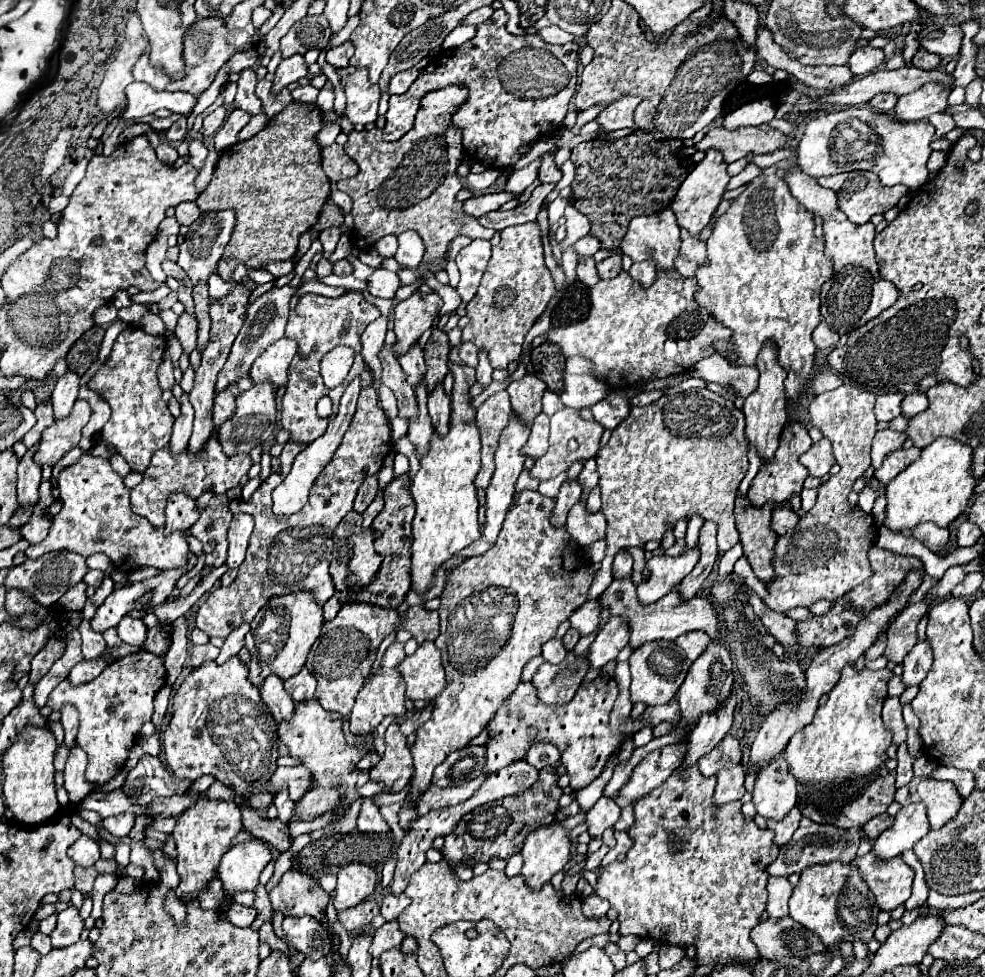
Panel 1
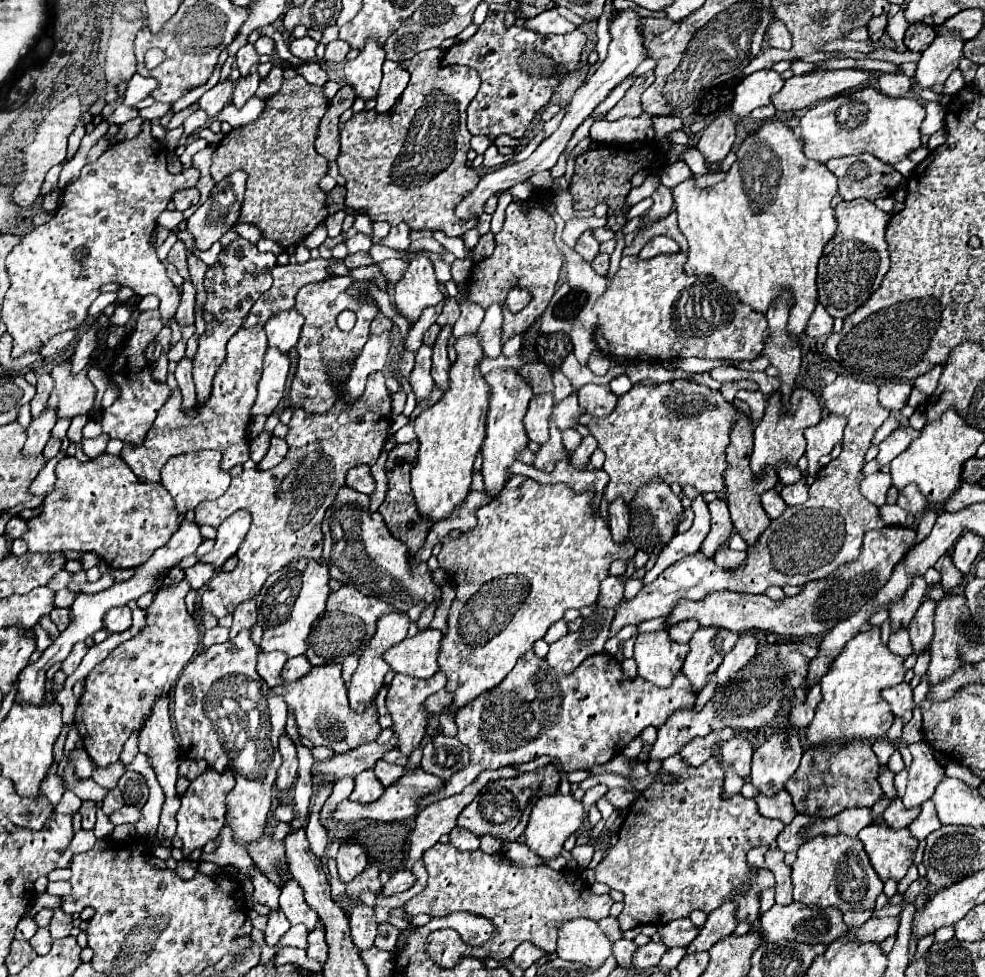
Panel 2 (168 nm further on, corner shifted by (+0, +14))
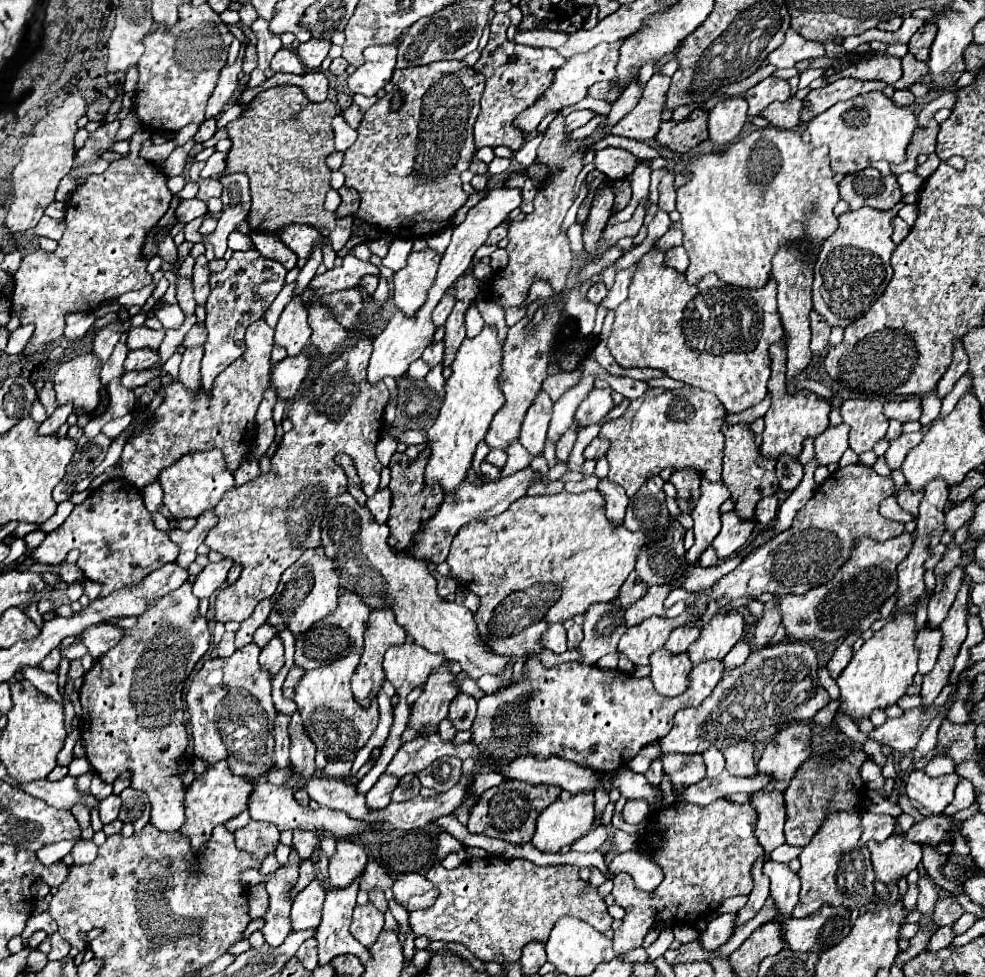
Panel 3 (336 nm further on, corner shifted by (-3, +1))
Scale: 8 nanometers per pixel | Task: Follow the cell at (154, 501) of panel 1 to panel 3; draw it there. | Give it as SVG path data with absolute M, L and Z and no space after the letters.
M264 319L252 323L246 329L246 351L232 365L228 365L212 385L212 399L200 389L198 395L190 395L182 383L174 381L164 387L164 401L154 411L150 427L142 435L132 435L126 441L126 447L120 457L122 475L128 483L138 489L158 481L158 473L164 467L170 467L180 457L196 451L220 449L230 473L234 473L244 457L252 451L254 445L254 427L256 411L262 401L264 391L270 383L270 353L274 347L274 329L266 325Z

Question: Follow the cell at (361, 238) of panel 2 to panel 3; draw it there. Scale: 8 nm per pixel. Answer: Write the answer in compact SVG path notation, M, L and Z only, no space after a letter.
M346 255L340 267L334 267L322 275L316 275L308 283L308 287L310 291L314 291L316 297L330 295L342 289L356 287L362 275L380 275L380 269L370 261L362 261L362 259L356 259L354 255Z

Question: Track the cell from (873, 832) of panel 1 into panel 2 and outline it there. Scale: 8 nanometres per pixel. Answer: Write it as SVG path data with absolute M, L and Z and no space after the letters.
M895 798L891 802L891 806L883 812L883 822L887 822L887 826L891 826L891 828L907 828L919 816L919 812L921 812L921 808L907 810L903 806L903 802L899 798Z

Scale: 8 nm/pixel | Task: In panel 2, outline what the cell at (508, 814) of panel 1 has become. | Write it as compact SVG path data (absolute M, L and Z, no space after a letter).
M549 764L539 768L539 772L527 772L527 774L519 774L511 780L499 780L497 782L497 794L485 792L479 794L461 814L457 820L457 826L467 828L469 832L473 832L475 836L483 836L483 834L493 834L495 838L501 838L503 842L515 842L527 828L529 822L529 812L533 808L533 804L537 802L539 796L543 794L553 794L559 788L559 770Z

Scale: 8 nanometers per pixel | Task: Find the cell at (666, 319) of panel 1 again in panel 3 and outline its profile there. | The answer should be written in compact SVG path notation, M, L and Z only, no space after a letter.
M656 249L640 259L630 283L628 299L616 307L616 317L607 344L616 363L620 367L664 369L672 379L712 391L728 413L740 413L760 403L766 395L766 383L770 379L772 359L768 347L782 339L782 327L778 323L774 299L774 279L770 279L770 285L758 291L730 287L712 275L696 285L688 285L686 277L666 267L662 259L664 255Z

